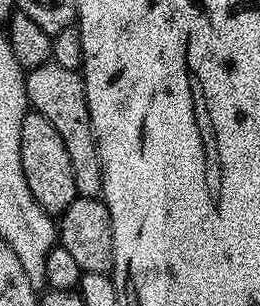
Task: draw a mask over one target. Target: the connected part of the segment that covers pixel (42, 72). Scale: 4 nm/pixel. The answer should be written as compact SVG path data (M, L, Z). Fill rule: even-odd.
M48 62L30 69L26 77L25 90L28 105L37 114L49 118L53 130L61 134L61 142L65 142L65 150L69 150L69 162L73 162L73 182L76 193L91 199L102 197L101 162L97 154L97 142L93 134L82 75L73 70L65 70L65 66L57 66L53 62Z

